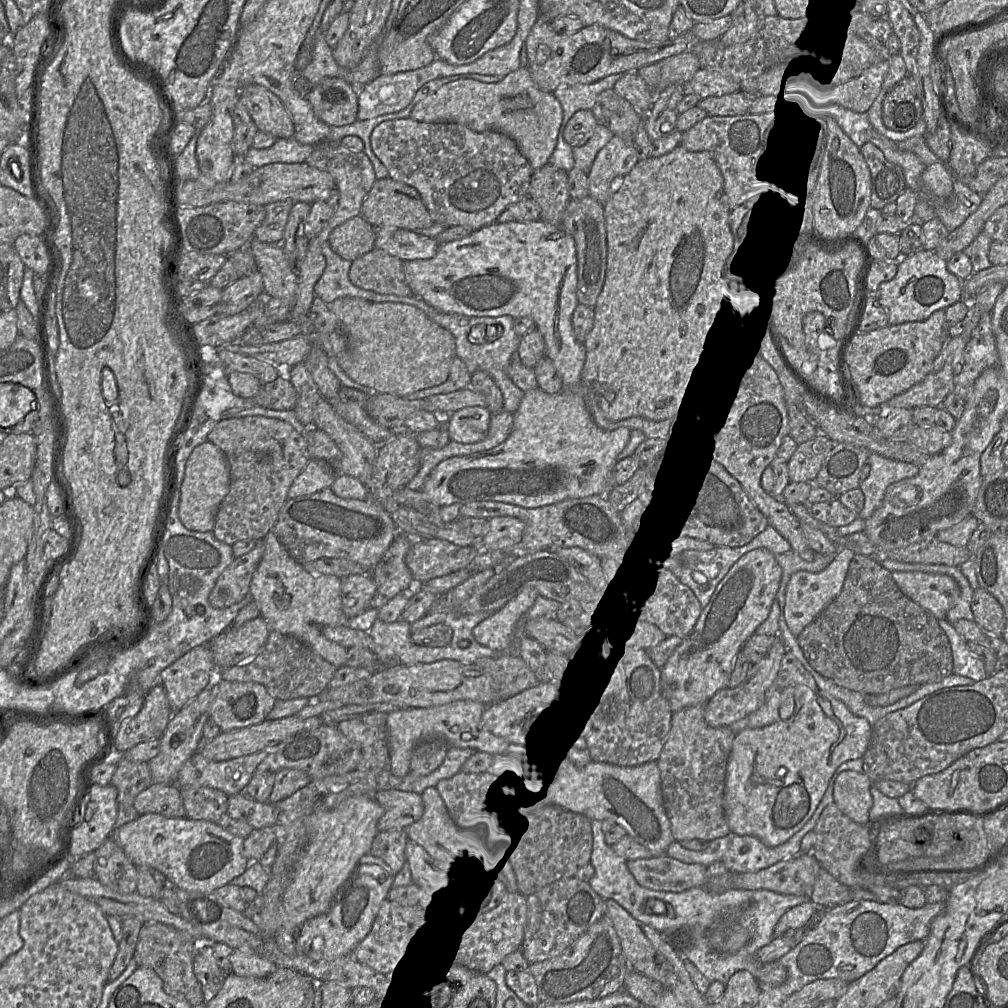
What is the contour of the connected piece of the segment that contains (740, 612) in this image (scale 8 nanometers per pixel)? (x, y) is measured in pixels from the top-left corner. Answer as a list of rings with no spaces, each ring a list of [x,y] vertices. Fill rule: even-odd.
[[[764,548],[745,553],[733,564],[717,585],[707,606],[702,609],[692,632],[682,640],[660,669],[662,689],[672,713],[690,706],[705,705],[716,692],[727,687],[734,660],[741,647],[769,615],[781,577],[782,569],[775,555]]]

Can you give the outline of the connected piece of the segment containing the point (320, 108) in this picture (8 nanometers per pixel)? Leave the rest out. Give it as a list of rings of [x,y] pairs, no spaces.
[[[324,78],[306,98],[318,118],[329,126],[344,126],[357,120],[358,89],[342,78]]]

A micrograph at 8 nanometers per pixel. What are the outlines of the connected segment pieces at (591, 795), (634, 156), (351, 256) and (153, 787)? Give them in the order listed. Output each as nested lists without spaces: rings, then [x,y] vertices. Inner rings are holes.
[[[588,760],[554,763],[550,778],[539,796],[555,809],[582,814],[589,820],[614,821],[653,856],[666,855],[668,846],[674,841],[663,805],[661,777],[656,761],[631,767]]]
[[[614,135],[598,152],[587,175],[589,195],[605,205],[617,183],[638,161],[639,155],[632,142]]]
[[[361,214],[338,225],[329,235],[331,249],[345,260],[354,261],[375,247],[375,227]]]
[[[151,784],[134,801],[139,815],[161,814],[168,818],[186,818],[180,789],[174,784]]]

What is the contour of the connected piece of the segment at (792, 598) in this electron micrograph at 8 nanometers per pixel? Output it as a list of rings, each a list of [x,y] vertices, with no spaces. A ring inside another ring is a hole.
[[[838,548],[834,560],[822,571],[794,573],[786,587],[784,617],[791,633],[798,637],[841,592],[851,559],[855,553],[850,548]]]

